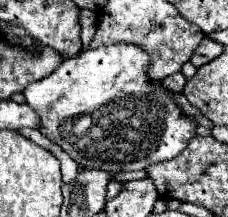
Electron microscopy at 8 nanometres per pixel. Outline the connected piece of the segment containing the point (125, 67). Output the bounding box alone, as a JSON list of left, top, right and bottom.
[24,42,198,176]

